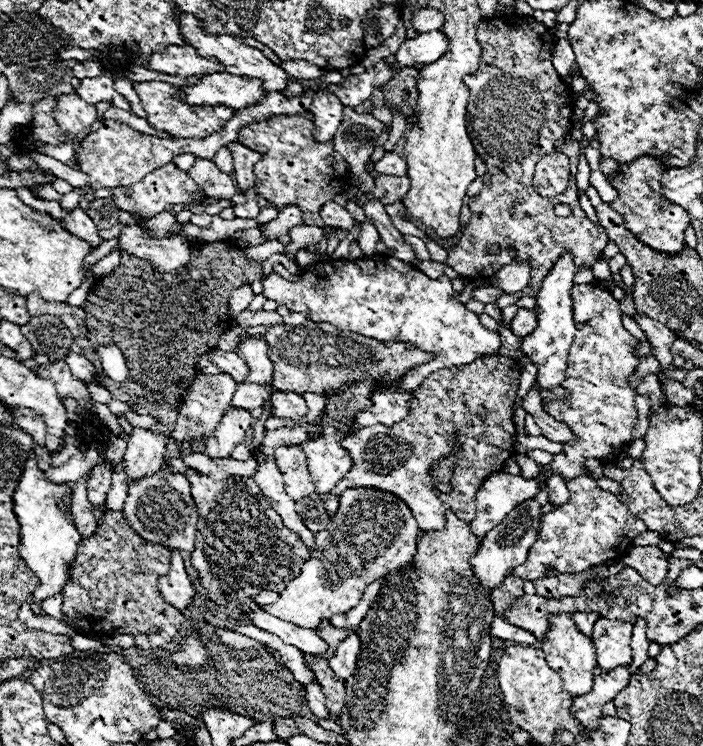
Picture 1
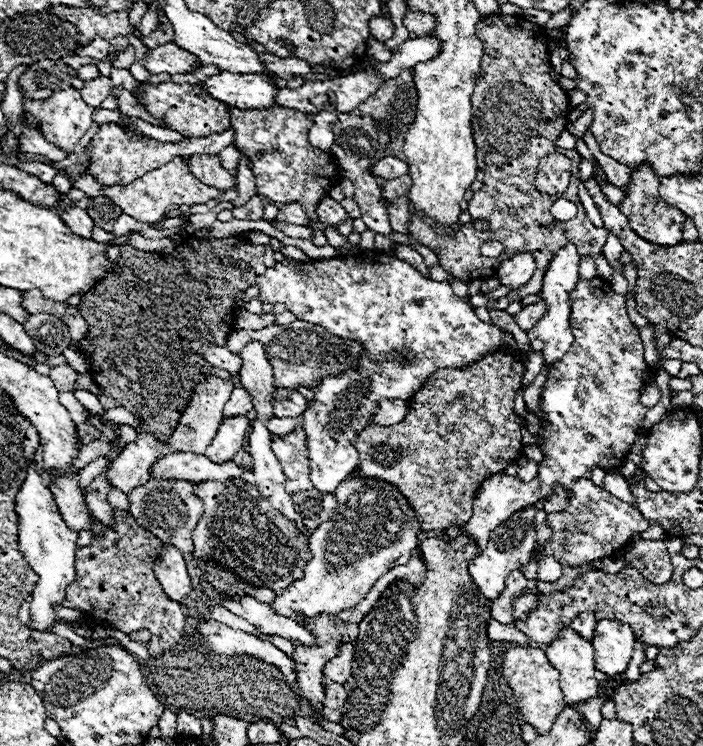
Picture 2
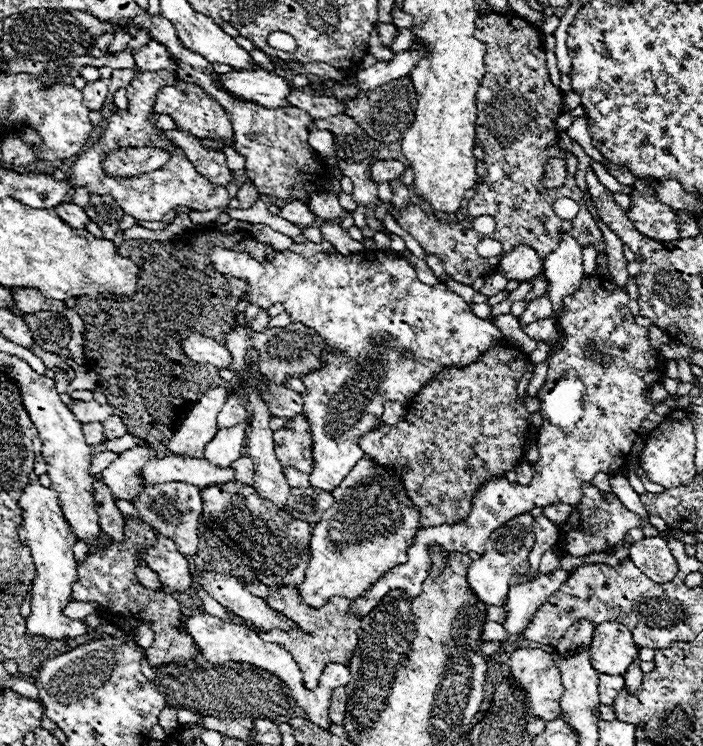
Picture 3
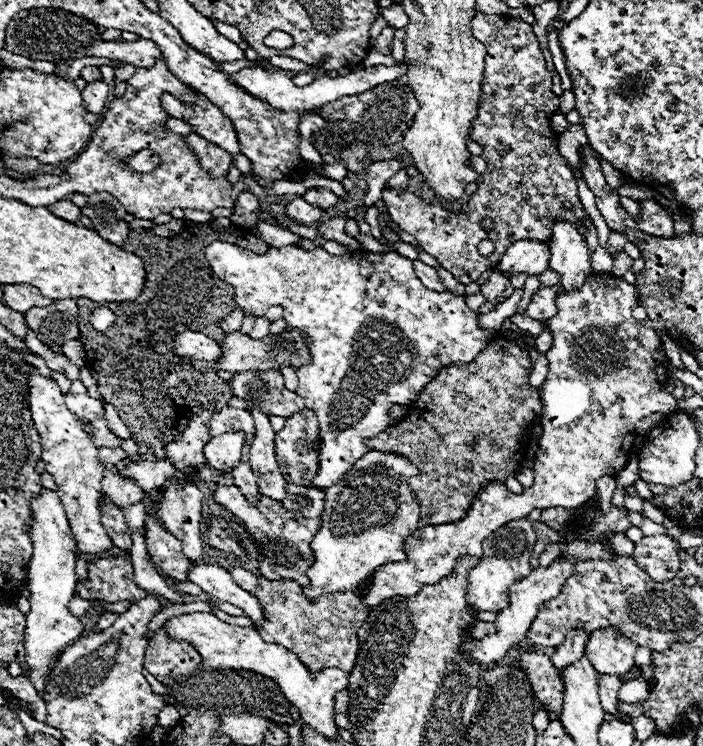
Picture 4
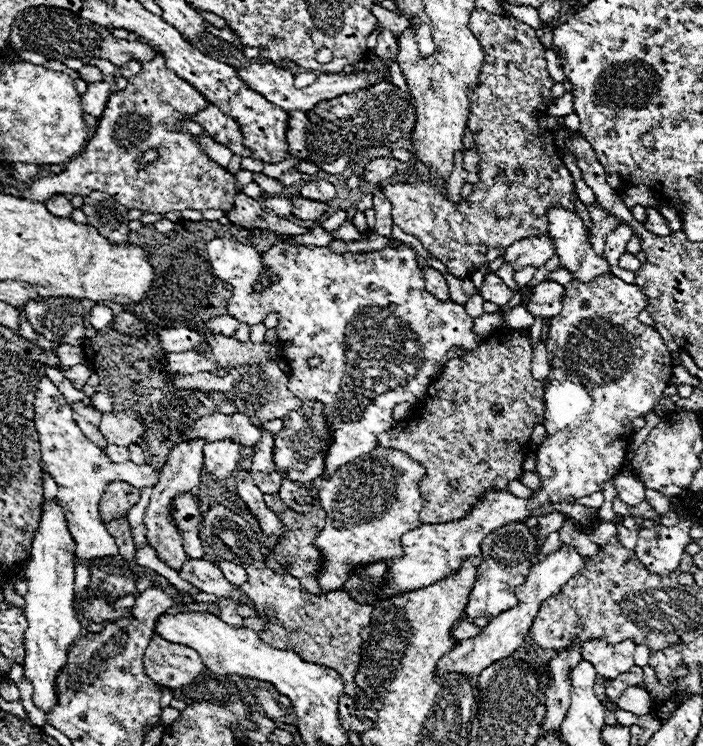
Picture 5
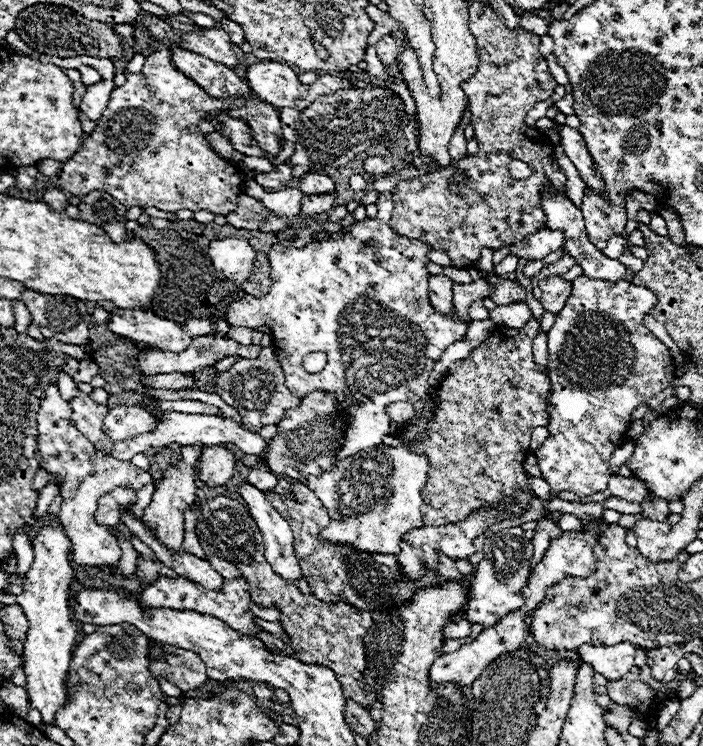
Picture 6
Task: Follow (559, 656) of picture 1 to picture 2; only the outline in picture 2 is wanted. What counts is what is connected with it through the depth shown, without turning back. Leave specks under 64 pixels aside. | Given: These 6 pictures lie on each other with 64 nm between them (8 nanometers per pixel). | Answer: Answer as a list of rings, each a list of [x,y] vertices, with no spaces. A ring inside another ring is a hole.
[[[564,628],[560,636],[546,648],[548,660],[560,672],[560,688],[564,692],[564,704],[576,706],[598,694],[598,680],[594,678],[594,648],[582,640],[570,628]]]

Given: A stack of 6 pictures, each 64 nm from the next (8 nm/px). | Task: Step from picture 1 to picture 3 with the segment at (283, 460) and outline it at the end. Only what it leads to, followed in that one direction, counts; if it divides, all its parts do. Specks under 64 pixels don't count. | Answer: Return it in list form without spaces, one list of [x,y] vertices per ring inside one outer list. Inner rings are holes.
[[[306,414],[294,416],[288,424],[274,432],[276,456],[282,462],[290,488],[308,488],[312,474],[312,432]]]

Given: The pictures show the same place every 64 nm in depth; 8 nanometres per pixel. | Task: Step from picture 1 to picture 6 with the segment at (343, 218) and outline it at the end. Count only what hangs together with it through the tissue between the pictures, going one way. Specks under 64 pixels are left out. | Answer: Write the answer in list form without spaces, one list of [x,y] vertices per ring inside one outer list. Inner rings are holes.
[[[308,172],[298,180],[298,188],[304,194],[324,194],[324,192],[332,192],[334,188],[334,180],[326,174],[314,174]]]

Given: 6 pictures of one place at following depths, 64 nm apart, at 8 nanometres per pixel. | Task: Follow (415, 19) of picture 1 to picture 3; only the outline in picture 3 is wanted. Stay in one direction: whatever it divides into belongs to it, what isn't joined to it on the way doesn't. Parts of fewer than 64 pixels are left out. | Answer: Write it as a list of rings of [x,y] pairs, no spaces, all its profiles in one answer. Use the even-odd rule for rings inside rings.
[[[392,8],[390,16],[392,16],[392,24],[394,24],[396,28],[410,28],[410,26],[414,26],[412,16],[408,16],[406,12],[402,12],[402,10],[398,10],[398,8]]]

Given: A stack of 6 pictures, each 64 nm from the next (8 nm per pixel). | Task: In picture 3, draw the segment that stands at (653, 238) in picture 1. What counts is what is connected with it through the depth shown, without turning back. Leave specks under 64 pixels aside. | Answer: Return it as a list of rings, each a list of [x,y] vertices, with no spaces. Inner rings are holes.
[[[636,178],[632,194],[632,210],[628,218],[636,230],[654,240],[678,240],[678,216],[676,210],[660,204],[654,192],[656,180]]]

